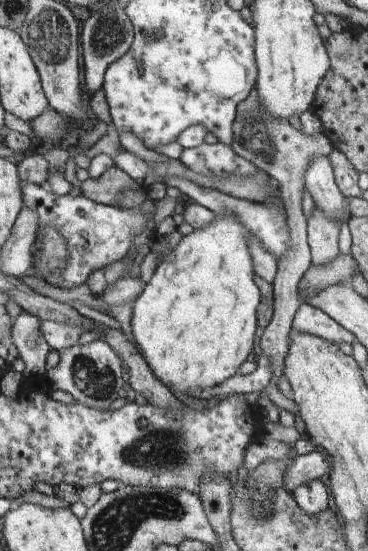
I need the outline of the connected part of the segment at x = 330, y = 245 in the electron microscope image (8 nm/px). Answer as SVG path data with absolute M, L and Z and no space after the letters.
M317 206L308 219L308 244L311 252L311 265L323 266L331 262L339 252L339 231L341 224L337 218L329 218Z

